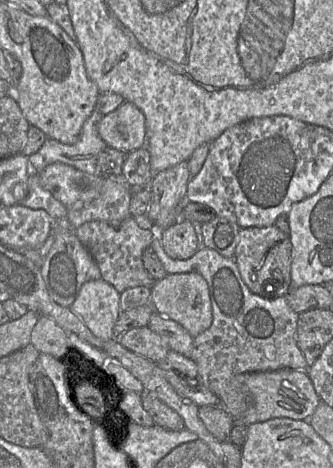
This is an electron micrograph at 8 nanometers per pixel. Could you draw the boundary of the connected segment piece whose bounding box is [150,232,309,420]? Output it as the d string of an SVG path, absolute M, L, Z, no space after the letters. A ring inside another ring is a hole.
M161 232L150 245L167 274L197 272L206 280L212 303L211 326L194 338L192 360L196 363L200 383L215 393L222 407L234 420L247 409L247 396L231 386L231 378L248 372L281 369L307 371L306 359L296 343L298 315L288 305L286 296L266 299L251 292L243 281L233 258L200 247L187 260L174 260L162 248Z

